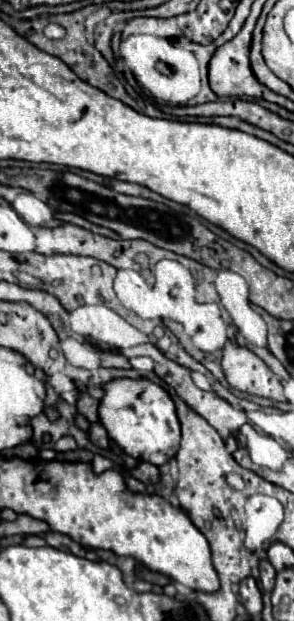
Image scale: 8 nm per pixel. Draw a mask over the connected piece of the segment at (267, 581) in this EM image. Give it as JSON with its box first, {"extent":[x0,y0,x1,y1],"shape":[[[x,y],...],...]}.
{"extent":[260,560,276,590],"shape":[[[262,560],[260,562],[260,582],[264,586],[264,590],[272,590],[274,588],[274,576],[276,576],[276,570],[272,568],[272,564],[268,560]]]}

